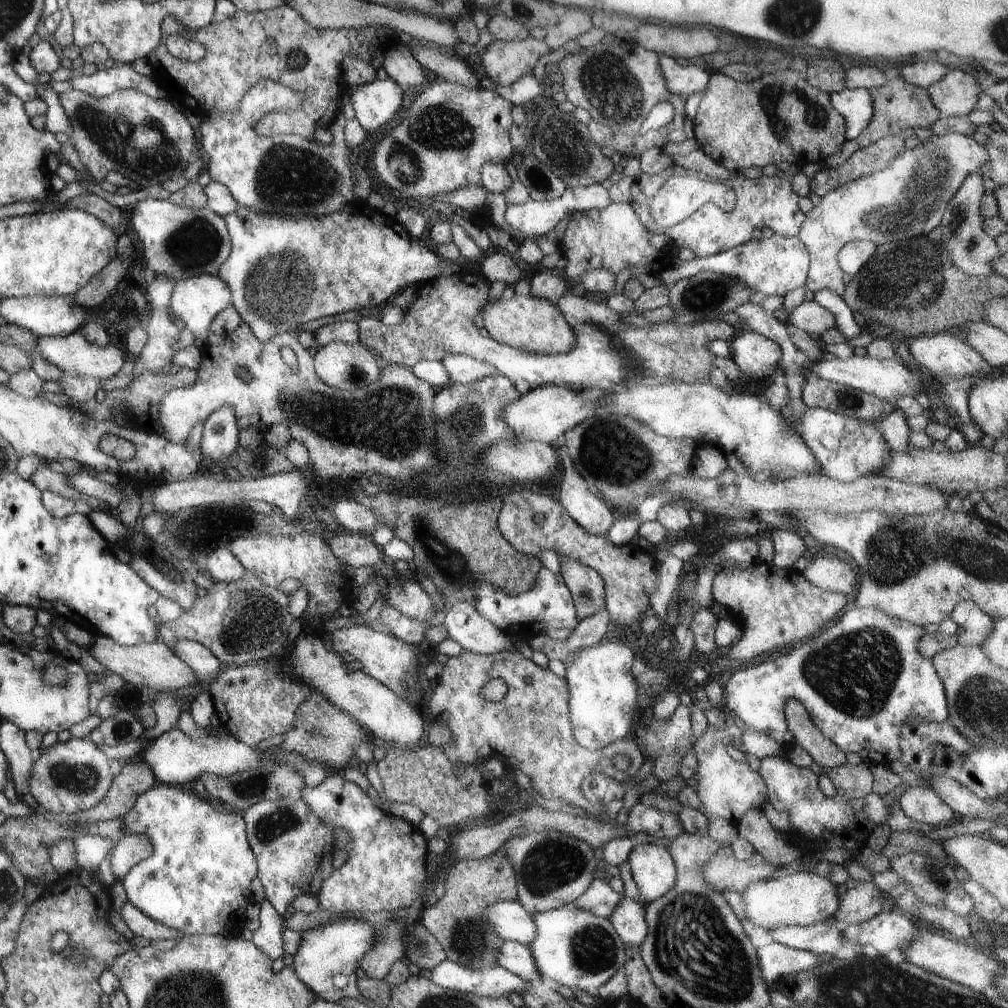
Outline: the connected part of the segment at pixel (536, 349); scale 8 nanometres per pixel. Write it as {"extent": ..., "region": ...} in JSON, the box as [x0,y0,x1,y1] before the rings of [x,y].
{"extent":[481,296,575,354],"region":[[[511,296],[509,300],[495,300],[493,304],[485,304],[481,308],[483,326],[489,332],[489,338],[507,344],[517,350],[525,350],[531,354],[569,354],[569,350],[575,346],[575,332],[567,326],[567,322],[561,316],[561,310],[551,304],[549,300],[541,300],[535,296]]]}

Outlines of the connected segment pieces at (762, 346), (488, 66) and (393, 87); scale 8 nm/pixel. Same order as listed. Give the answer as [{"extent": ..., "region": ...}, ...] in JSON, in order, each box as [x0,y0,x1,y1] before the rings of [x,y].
[{"extent":[729,328,781,378],"region":[[[739,328],[735,338],[729,342],[731,358],[749,378],[767,378],[771,376],[769,368],[777,368],[781,360],[781,348],[773,340],[751,332],[749,328]]]},{"extent":[483,38,551,88],"region":[[[525,38],[525,40],[515,40],[515,42],[499,42],[499,40],[491,40],[491,44],[485,48],[485,54],[483,54],[483,68],[487,72],[487,76],[491,78],[491,82],[495,86],[501,86],[501,88],[507,88],[511,84],[515,84],[519,78],[523,76],[529,76],[535,62],[543,56],[543,54],[549,54],[551,48],[547,48],[547,44],[543,40],[535,40],[535,38]]]},{"extent":[349,78,403,132],"region":[[[375,78],[365,86],[353,88],[353,94],[349,98],[355,110],[355,120],[365,132],[369,132],[387,124],[393,118],[403,102],[403,88],[391,78]]]}]

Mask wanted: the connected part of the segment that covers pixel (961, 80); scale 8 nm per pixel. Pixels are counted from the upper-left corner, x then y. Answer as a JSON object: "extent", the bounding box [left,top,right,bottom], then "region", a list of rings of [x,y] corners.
{"extent":[927,68,983,118],"region":[[[957,68],[957,70],[949,70],[949,74],[945,74],[937,84],[927,88],[927,92],[929,92],[933,106],[939,110],[941,118],[955,118],[955,116],[967,116],[973,108],[977,108],[975,104],[983,96],[977,88],[979,84],[975,82],[975,78],[969,76],[965,68]]]}

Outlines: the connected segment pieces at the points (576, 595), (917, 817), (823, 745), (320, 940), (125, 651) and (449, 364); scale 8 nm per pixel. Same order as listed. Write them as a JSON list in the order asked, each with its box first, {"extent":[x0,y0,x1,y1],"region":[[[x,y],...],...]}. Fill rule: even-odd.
[{"extent":[559,558,605,620],"region":[[[559,558],[559,562],[559,574],[563,576],[567,590],[571,592],[577,618],[583,620],[601,612],[605,608],[605,582],[601,580],[601,576],[593,568],[579,564],[575,560]]]},{"extent":[897,784,953,828],"region":[[[919,784],[901,792],[901,796],[897,798],[897,806],[903,810],[907,818],[937,828],[947,826],[953,818],[953,810],[945,802],[941,802],[937,792]]]},{"extent":[783,700,845,772],"region":[[[787,700],[783,712],[785,712],[785,724],[793,734],[793,744],[801,746],[813,758],[813,764],[821,768],[821,772],[845,764],[845,752],[837,748],[833,742],[829,742],[825,736],[821,736],[821,732],[817,730],[817,726],[813,726],[801,702]]]},{"extent":[293,914,377,1002],"region":[[[339,914],[341,918],[329,926],[319,926],[307,932],[301,932],[301,948],[297,950],[297,954],[293,956],[293,970],[295,976],[315,994],[315,998],[319,1000],[327,1000],[327,1002],[341,1002],[345,996],[353,996],[353,1000],[357,998],[357,990],[355,990],[355,980],[353,974],[359,968],[359,960],[365,956],[365,952],[371,950],[373,944],[377,944],[377,928],[369,926],[369,922],[361,922],[357,918],[353,918],[353,914]],[[335,974],[343,974],[347,976],[347,986],[345,988],[335,988],[331,978]]]},{"extent":[89,636,195,694],"region":[[[93,636],[95,642],[89,646],[89,654],[107,670],[111,670],[113,674],[121,676],[123,682],[129,688],[137,688],[137,686],[149,686],[153,690],[157,690],[159,694],[169,694],[175,692],[183,686],[187,688],[195,688],[195,674],[193,670],[183,664],[177,654],[163,642],[155,640],[151,644],[137,644],[137,646],[121,646],[115,640],[107,638],[107,636]]]},{"extent":[441,354,497,384],"region":[[[461,354],[445,356],[441,360],[441,364],[443,364],[443,368],[445,368],[445,372],[453,384],[471,384],[471,382],[481,380],[481,378],[497,376],[495,368],[491,364],[485,364],[481,360],[461,356]]]}]

